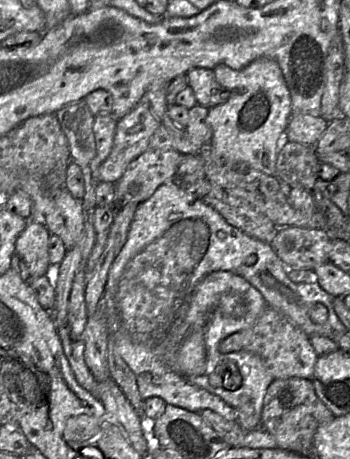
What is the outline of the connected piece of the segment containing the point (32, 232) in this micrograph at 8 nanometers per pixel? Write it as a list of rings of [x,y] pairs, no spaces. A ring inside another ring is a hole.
[[[28,219],[26,228],[16,240],[16,253],[22,258],[32,277],[46,275],[50,267],[48,242],[51,236],[44,223]]]

